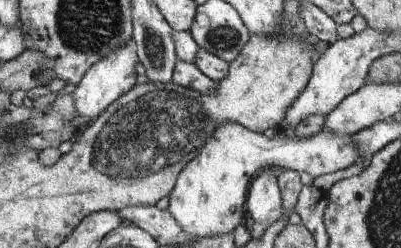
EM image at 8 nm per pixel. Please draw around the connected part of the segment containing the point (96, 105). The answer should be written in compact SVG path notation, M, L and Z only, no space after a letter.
M119 47L119 50L114 51L112 55L107 55L107 58L101 59L90 67L85 77L78 83L75 91L72 92L77 114L89 119L87 126L118 98L135 87L135 83L137 83L135 81L137 79L135 77L135 65L137 65L137 61L139 61L139 55L137 55L136 47Z

